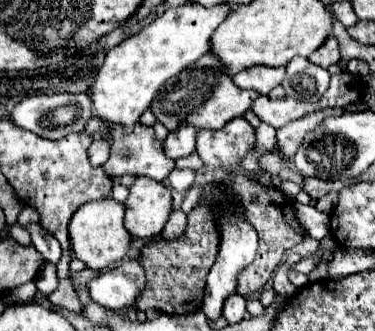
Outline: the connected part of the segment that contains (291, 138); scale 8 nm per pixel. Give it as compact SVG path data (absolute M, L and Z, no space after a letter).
M320 109L302 119L290 121L288 125L276 129L276 149L282 153L284 159L292 159L294 151L300 147L306 131L314 129L316 123L322 123L322 119L326 119L330 115L340 115L340 113L344 113L344 111L342 109Z

